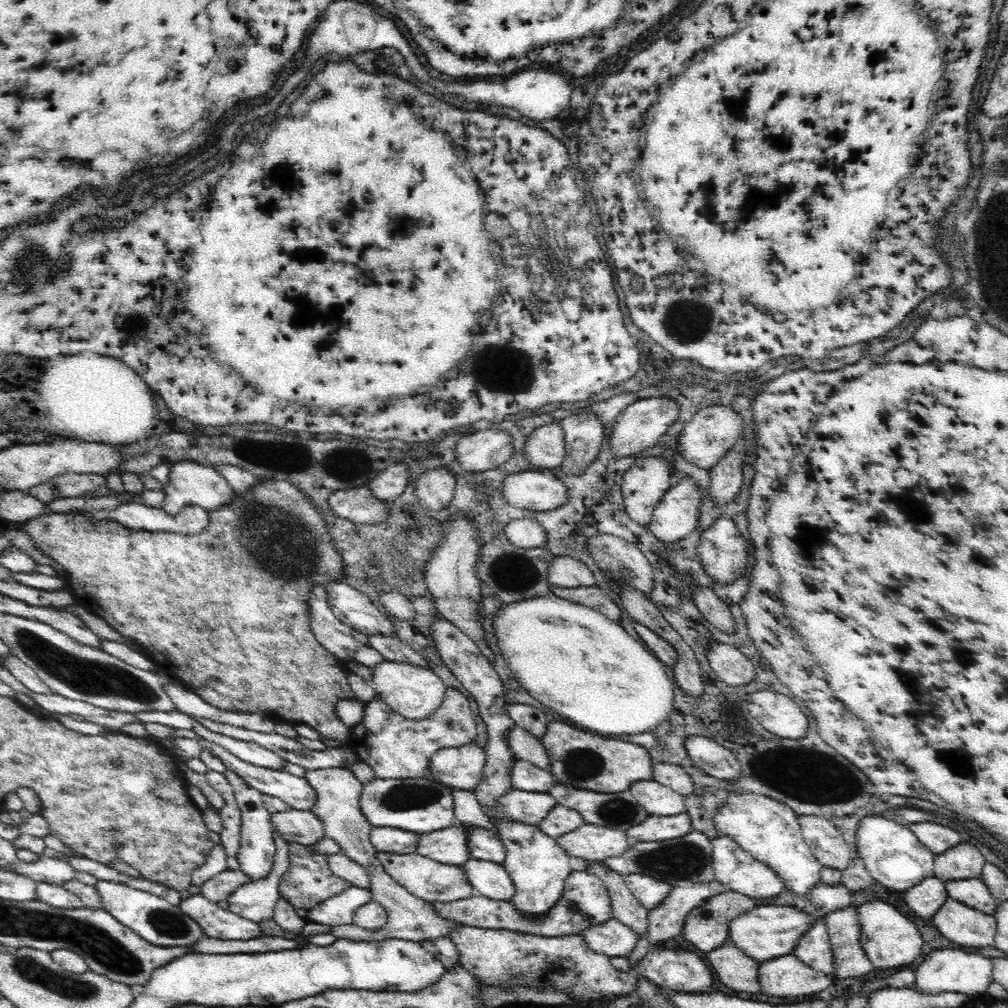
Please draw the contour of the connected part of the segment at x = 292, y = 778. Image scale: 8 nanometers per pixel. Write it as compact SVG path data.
M202 738L198 740L198 744L202 749L208 749L212 751L212 754L219 756L227 770L238 774L252 788L259 790L262 794L280 798L288 804L289 808L311 811L316 804L316 791L304 777L292 775L288 771L270 770L248 764L222 746L203 741Z

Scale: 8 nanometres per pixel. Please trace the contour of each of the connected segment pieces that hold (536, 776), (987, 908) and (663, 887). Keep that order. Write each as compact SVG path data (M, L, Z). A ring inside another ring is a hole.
M516 760L511 772L511 783L516 790L548 793L556 781L551 771L542 770L529 762Z
M981 877L946 881L945 885L949 898L959 900L970 908L975 908L987 915L993 915L1001 903L992 896Z
M628 874L624 876L628 890L640 901L648 911L656 908L672 890L672 885L666 880L642 874Z

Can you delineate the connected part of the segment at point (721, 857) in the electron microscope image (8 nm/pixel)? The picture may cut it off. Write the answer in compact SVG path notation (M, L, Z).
M722 835L711 839L713 846L713 869L715 879L721 882L728 891L739 892L758 900L759 898L772 898L785 890L784 881L768 866L756 860L746 852L732 837Z

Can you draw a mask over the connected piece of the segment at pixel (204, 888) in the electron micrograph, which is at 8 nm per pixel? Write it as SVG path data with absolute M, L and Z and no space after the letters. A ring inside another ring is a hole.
M224 869L222 872L210 878L210 880L203 882L200 889L200 895L208 899L208 901L217 904L222 900L228 901L228 897L243 884L249 883L250 877L246 876L240 869L228 870Z

